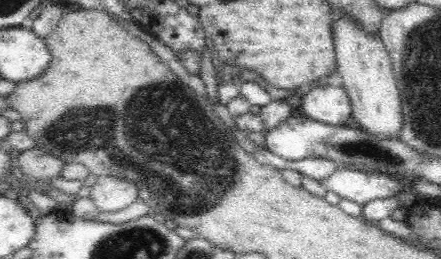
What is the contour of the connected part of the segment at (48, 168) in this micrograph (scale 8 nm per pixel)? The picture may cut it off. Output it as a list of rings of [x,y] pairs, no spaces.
[[[38,148],[18,152],[16,160],[18,160],[21,173],[33,179],[58,177],[62,167],[66,164],[62,162],[62,159]]]

